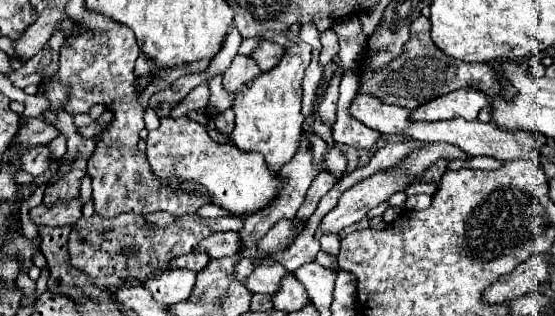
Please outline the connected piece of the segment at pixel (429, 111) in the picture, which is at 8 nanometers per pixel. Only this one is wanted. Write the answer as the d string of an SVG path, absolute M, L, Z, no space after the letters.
M455 89L447 95L441 95L411 113L413 121L437 121L437 119L477 119L479 111L489 105L489 99L483 91L475 89Z

